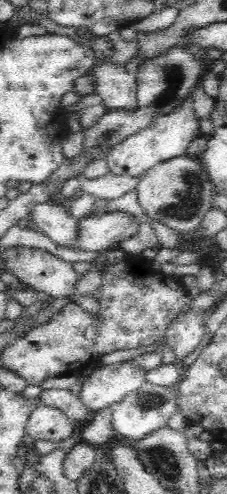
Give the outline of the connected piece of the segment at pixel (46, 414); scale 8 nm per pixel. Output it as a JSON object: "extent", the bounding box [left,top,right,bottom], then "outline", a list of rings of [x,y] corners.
{"extent":[26,404,75,443],"outline":[[[44,404],[36,406],[36,410],[28,416],[26,434],[34,441],[51,440],[59,443],[75,431],[75,423],[70,423],[63,411]]]}

